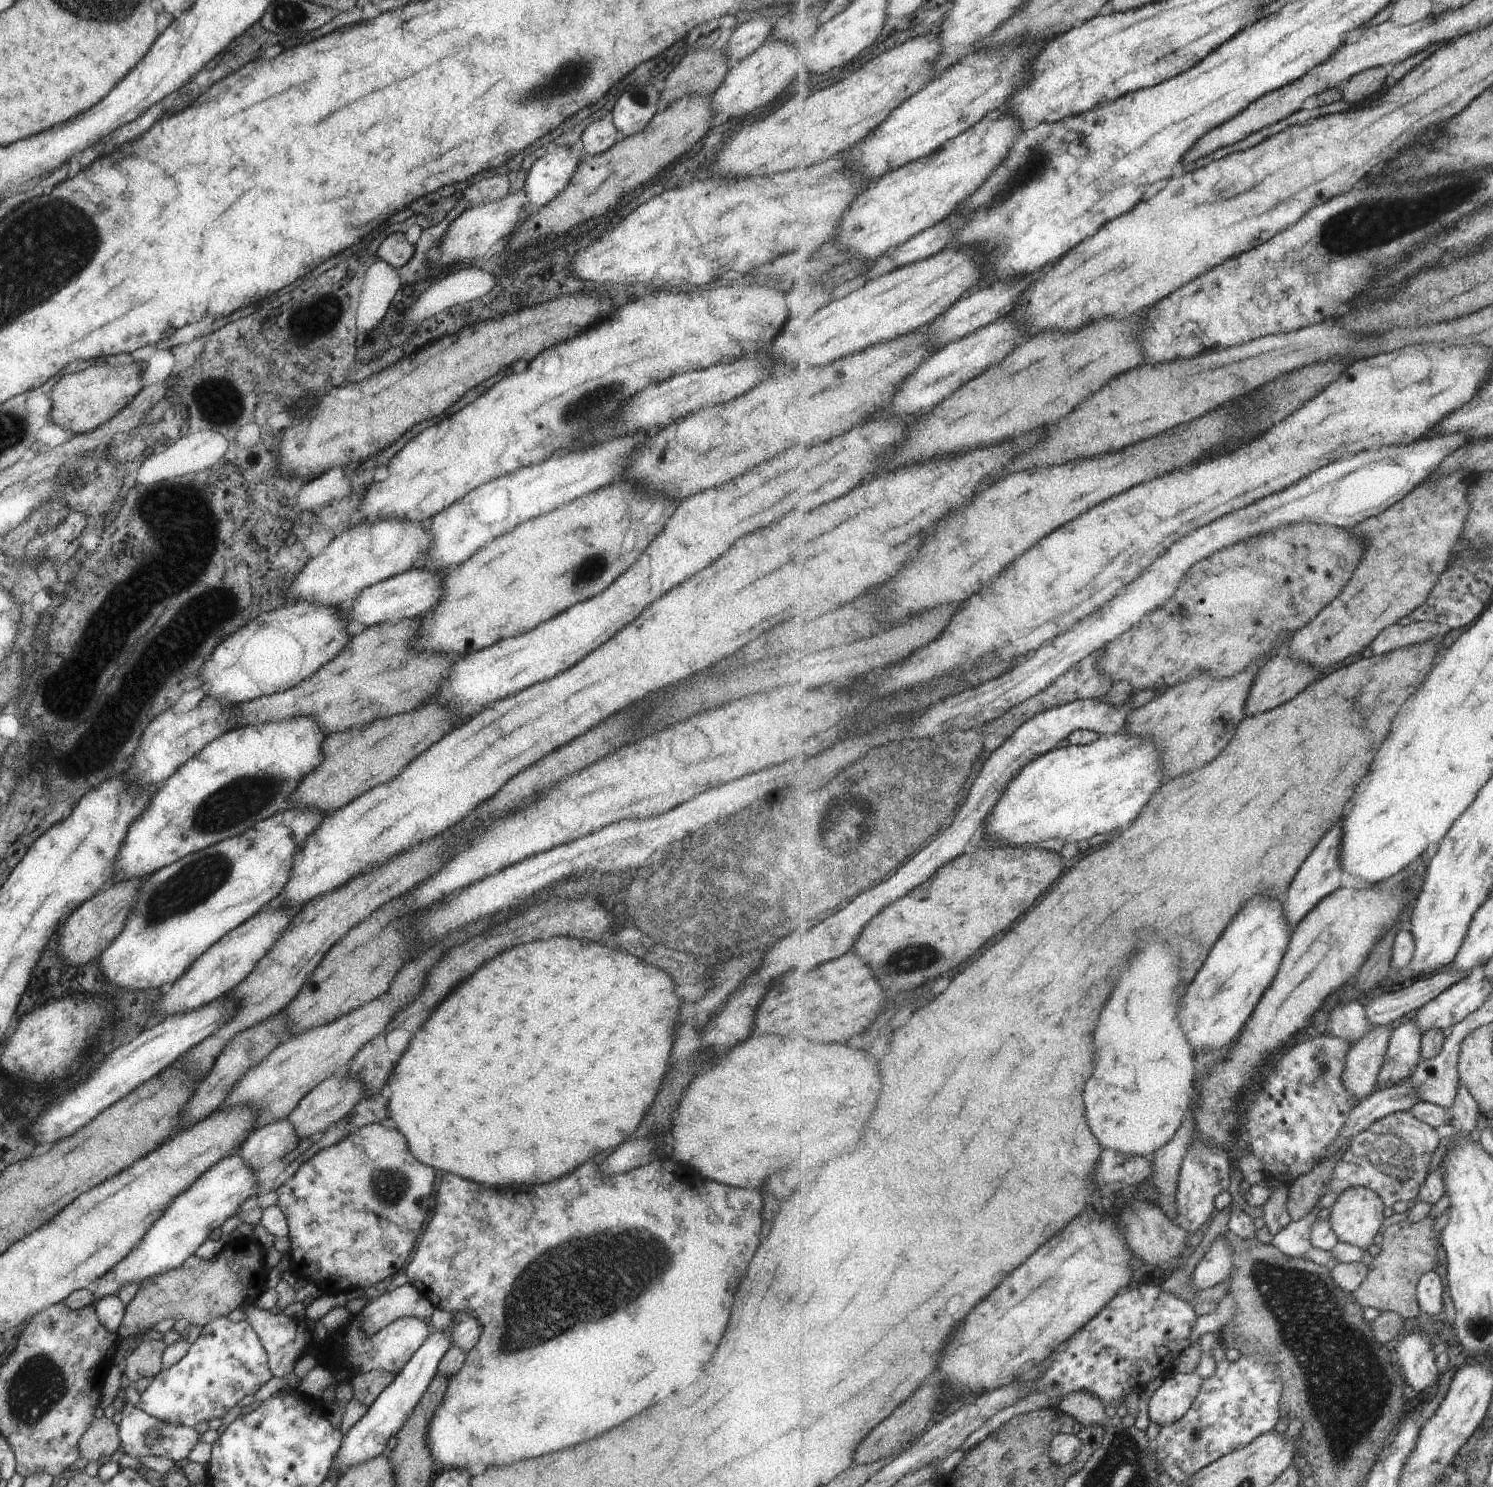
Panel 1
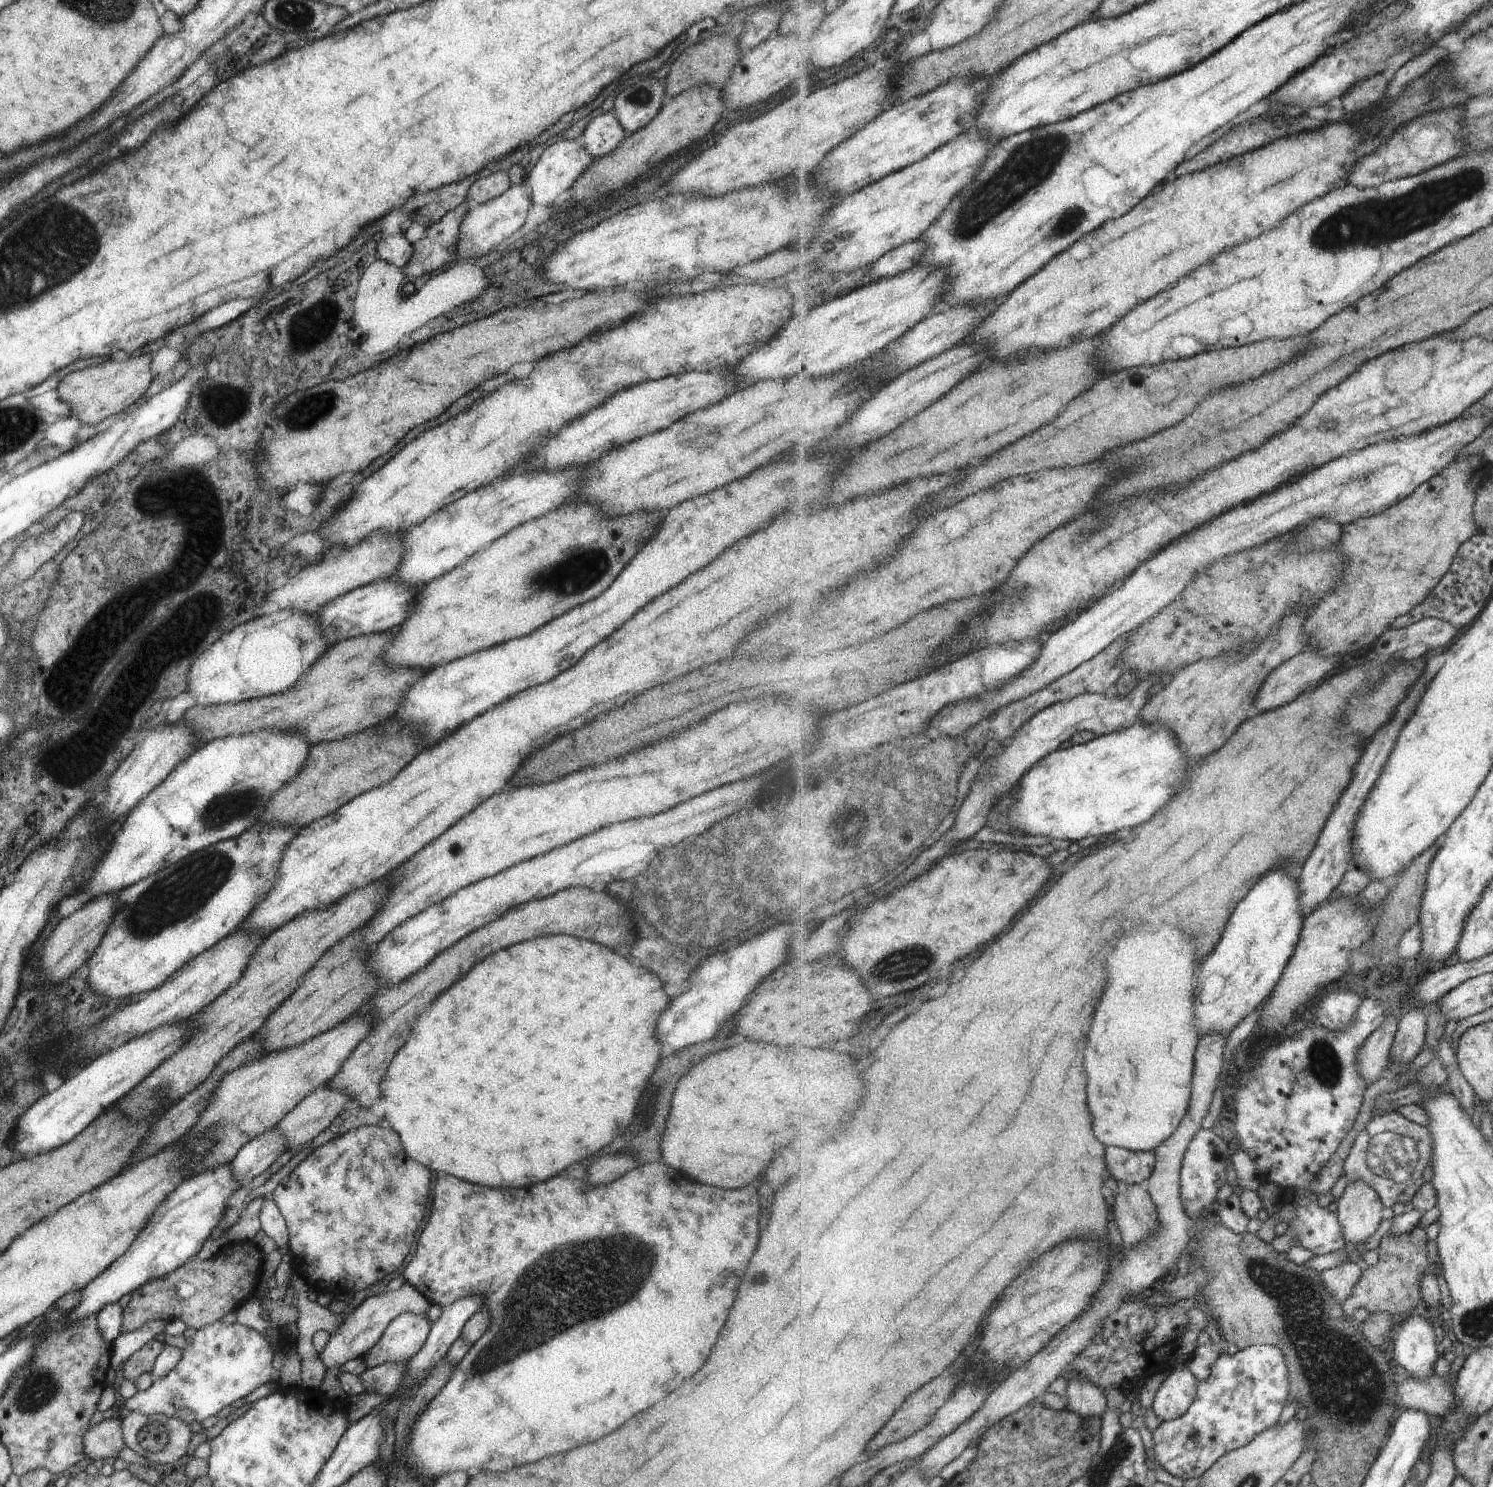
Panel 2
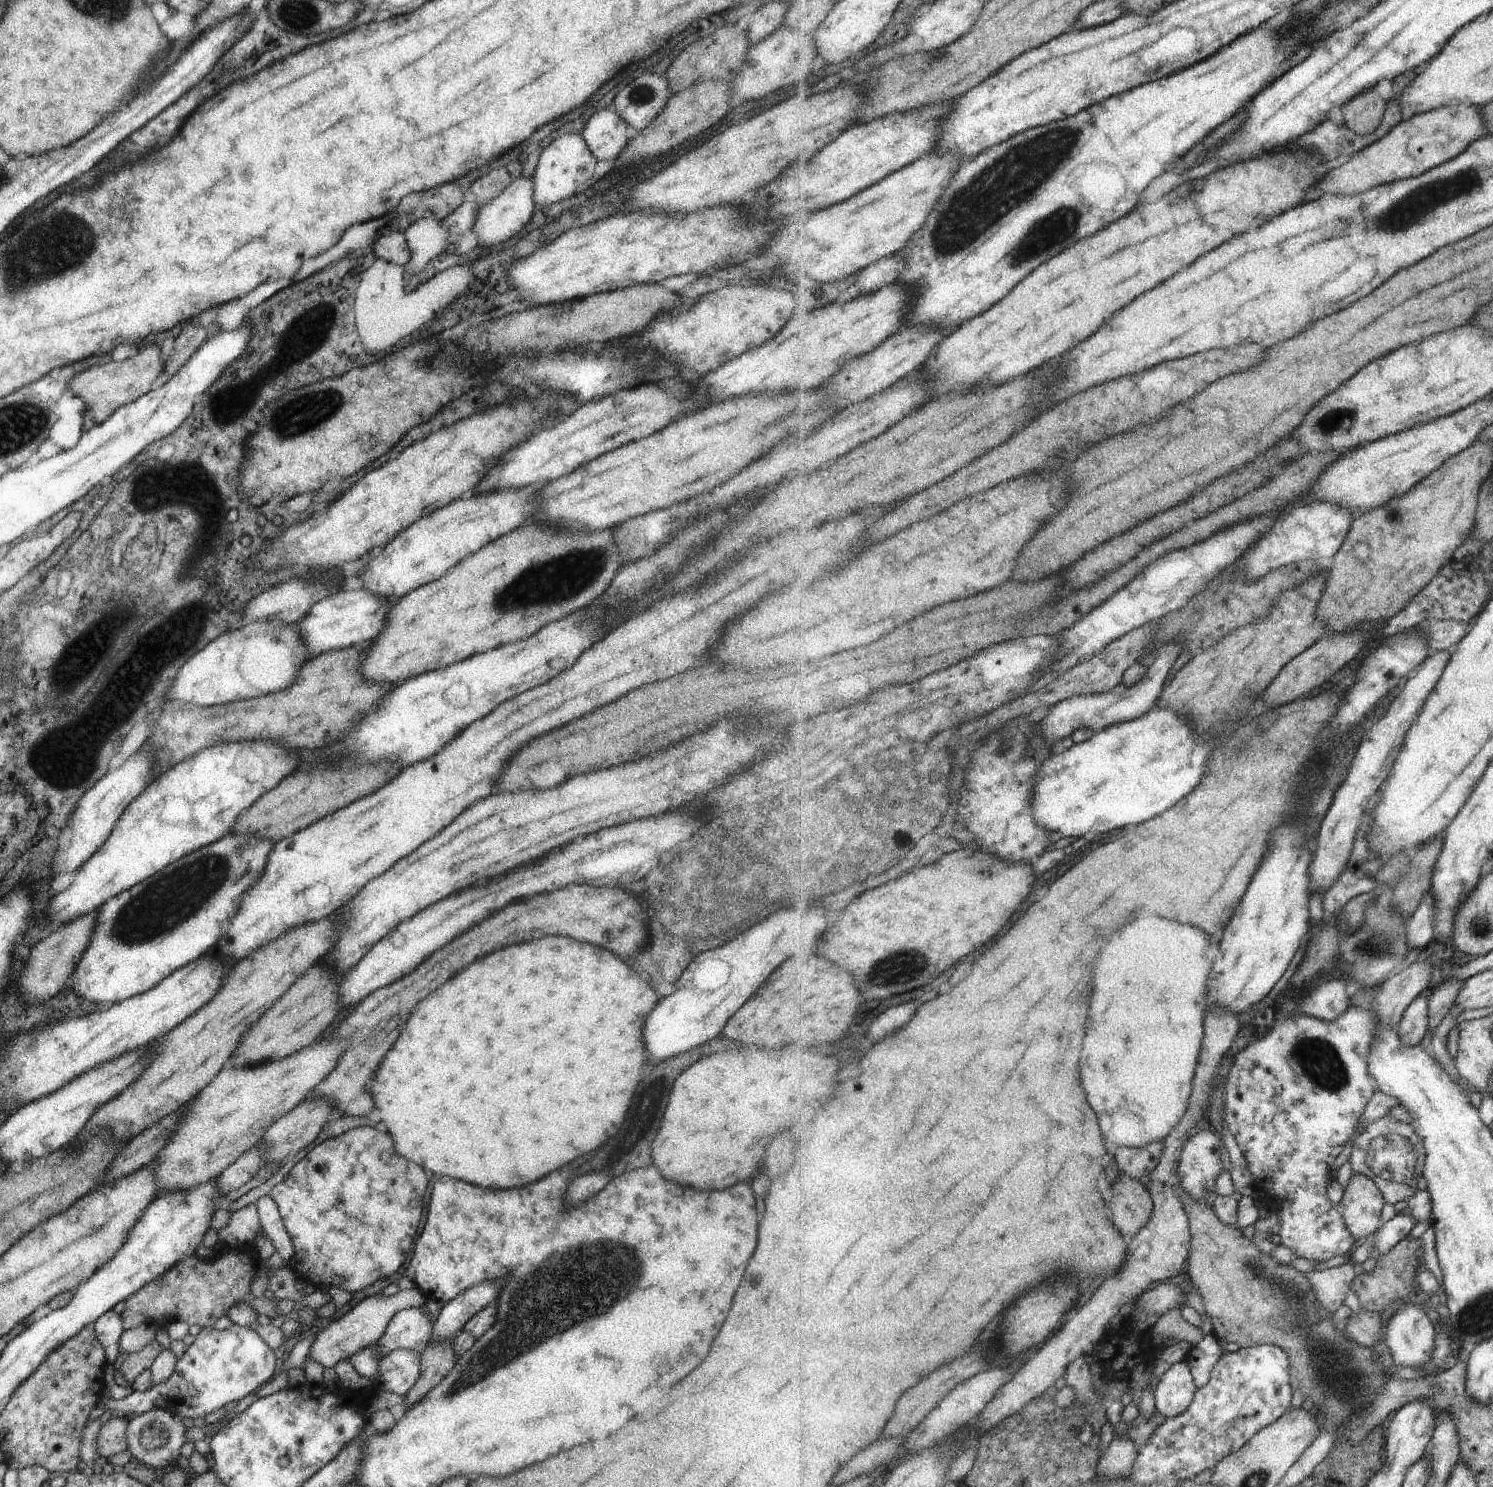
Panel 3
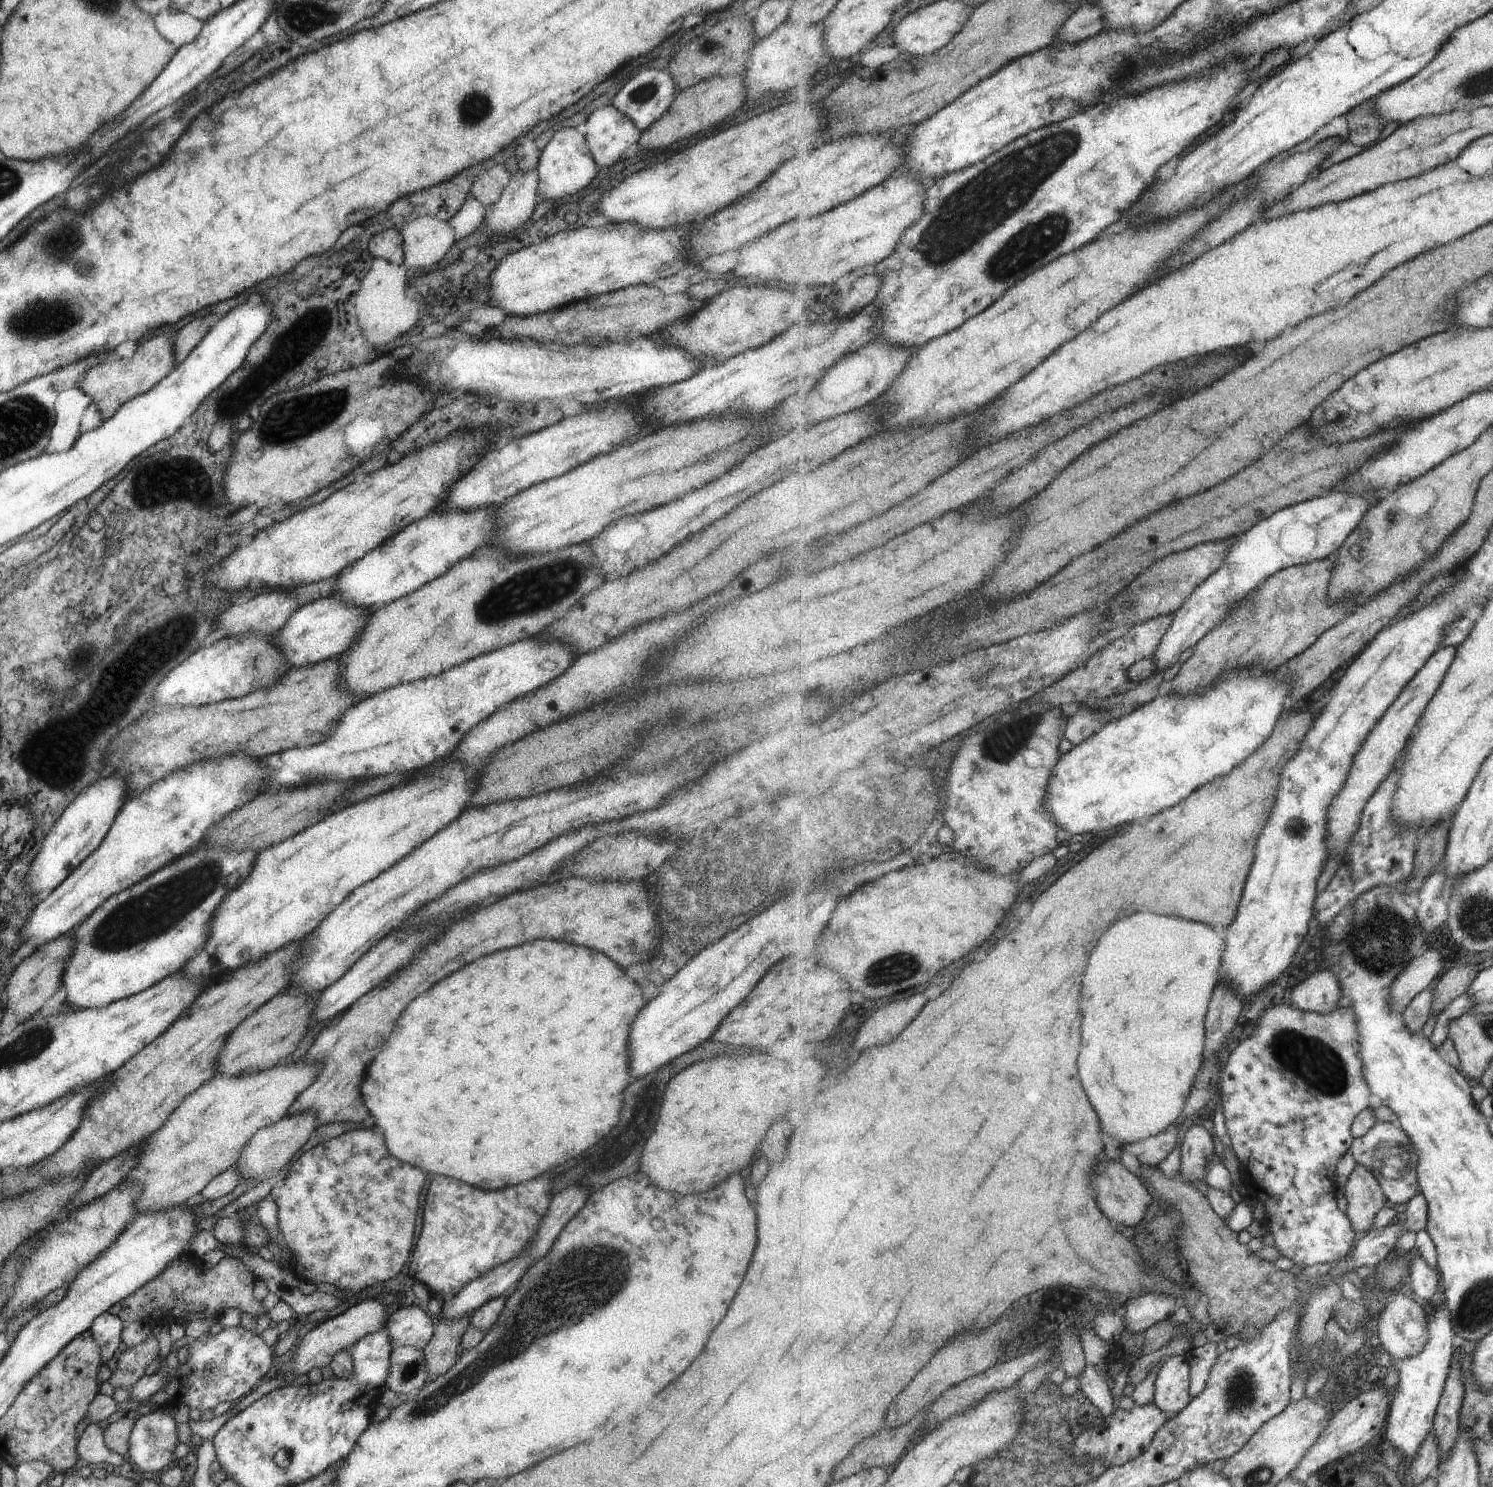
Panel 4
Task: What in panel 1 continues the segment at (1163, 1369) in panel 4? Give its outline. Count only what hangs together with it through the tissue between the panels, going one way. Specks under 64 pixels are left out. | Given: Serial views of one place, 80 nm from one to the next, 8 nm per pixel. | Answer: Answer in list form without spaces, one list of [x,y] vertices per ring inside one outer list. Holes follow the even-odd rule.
[[[1175,1373],[1163,1380],[1148,1402],[1149,1420],[1161,1428],[1179,1422],[1191,1410],[1204,1378],[1194,1373]]]

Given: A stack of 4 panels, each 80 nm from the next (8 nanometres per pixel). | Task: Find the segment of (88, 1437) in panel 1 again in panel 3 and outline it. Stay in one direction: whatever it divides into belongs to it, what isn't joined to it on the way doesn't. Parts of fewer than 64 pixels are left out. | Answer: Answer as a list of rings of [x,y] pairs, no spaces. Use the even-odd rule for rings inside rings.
[[[113,1417],[106,1420],[95,1437],[99,1457],[105,1460],[114,1454],[126,1451],[125,1429],[127,1426],[125,1417]]]

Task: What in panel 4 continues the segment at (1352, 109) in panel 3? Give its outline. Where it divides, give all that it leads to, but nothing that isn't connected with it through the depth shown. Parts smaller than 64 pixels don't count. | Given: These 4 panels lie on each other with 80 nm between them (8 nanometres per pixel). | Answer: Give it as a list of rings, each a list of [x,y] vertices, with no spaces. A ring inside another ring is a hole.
[[[1363,102],[1355,110],[1349,110],[1345,118],[1351,142],[1362,146],[1364,150],[1381,140],[1382,132],[1388,122],[1383,115],[1378,115],[1376,106],[1371,102]]]

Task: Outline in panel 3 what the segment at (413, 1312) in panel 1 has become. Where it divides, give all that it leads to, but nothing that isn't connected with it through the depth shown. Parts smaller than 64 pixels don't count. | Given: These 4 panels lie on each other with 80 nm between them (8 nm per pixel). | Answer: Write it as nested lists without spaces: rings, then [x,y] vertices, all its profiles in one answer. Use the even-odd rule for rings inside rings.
[[[416,1286],[400,1290],[390,1296],[375,1295],[361,1299],[341,1318],[327,1324],[318,1332],[308,1348],[309,1358],[321,1364],[322,1368],[331,1368],[339,1360],[347,1360],[363,1347],[373,1345],[382,1336],[391,1317],[400,1310],[423,1308],[426,1298],[417,1291]]]

